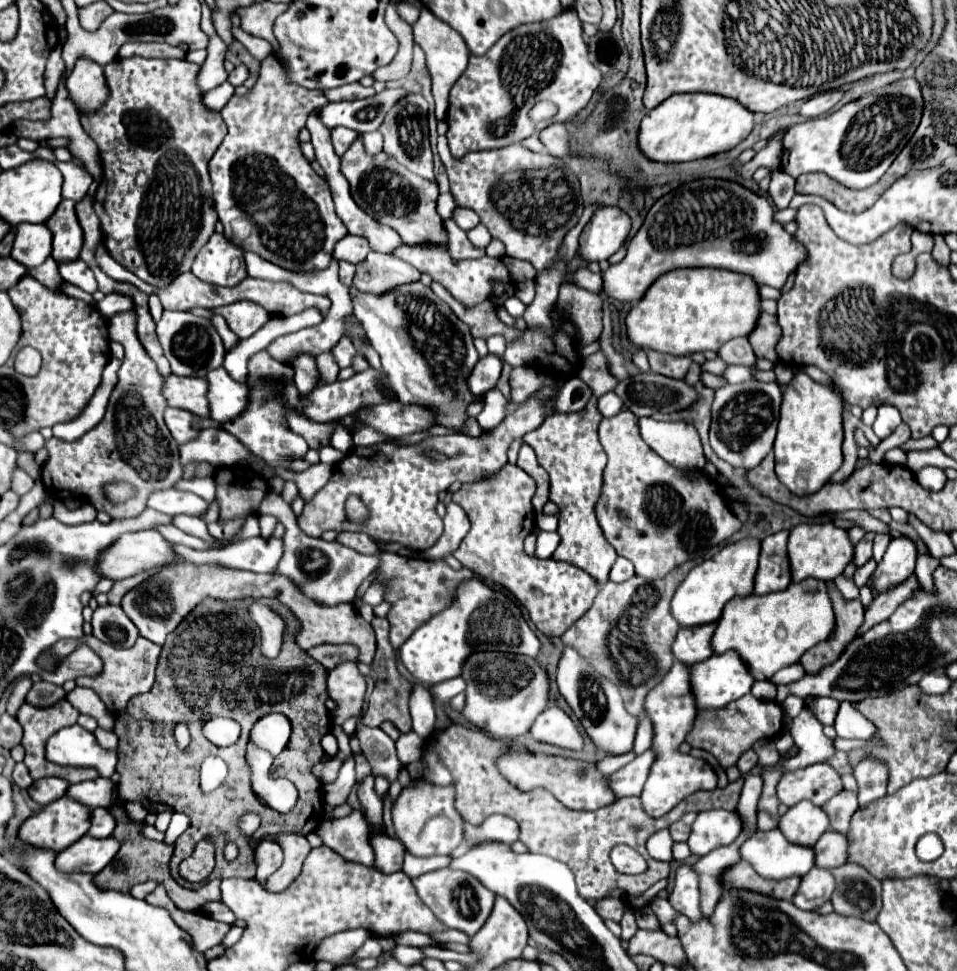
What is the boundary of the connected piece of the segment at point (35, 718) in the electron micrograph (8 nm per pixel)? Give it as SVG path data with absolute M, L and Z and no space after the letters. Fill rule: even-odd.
M61 699L61 701L57 701L55 705L45 707L45 709L39 709L39 707L33 707L33 705L27 705L27 703L21 705L21 709L19 709L19 713L17 713L17 721L19 721L21 727L23 727L23 741L21 741L21 745L23 745L23 749L25 749L25 759L23 759L23 763L27 765L27 769L29 769L29 773L31 773L33 779L41 779L41 777L61 777L61 779L63 779L63 777L71 777L71 779L69 779L71 783L79 783L79 781L87 781L87 779L99 777L99 771L93 769L93 767L61 767L61 765L49 763L49 761L45 759L45 743L47 743L47 739L49 739L55 731L59 731L59 729L63 729L63 727L67 727L67 725L75 725L75 723L77 723L77 717L79 717L79 711L77 711L67 699Z

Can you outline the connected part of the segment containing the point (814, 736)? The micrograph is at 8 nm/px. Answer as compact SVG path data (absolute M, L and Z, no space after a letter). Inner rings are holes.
M803 705L801 713L793 719L791 737L799 749L797 755L787 761L783 759L775 763L773 769L781 769L783 773L797 771L819 761L829 761L837 753L833 739L823 735L823 725L817 721L817 717L807 705Z

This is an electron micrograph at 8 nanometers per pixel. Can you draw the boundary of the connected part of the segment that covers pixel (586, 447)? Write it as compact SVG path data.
M595 353L587 357L581 363L579 377L591 389L595 389L593 399L585 405L585 409L579 413L569 413L569 415L559 415L559 413L549 415L549 419L545 419L545 423L541 423L537 431L523 435L523 441L533 447L539 465L549 473L551 501L561 511L559 527L557 527L561 543L557 551L553 553L553 559L573 563L575 567L581 567L583 571L587 571L599 585L605 585L609 581L609 571L617 559L617 553L605 539L601 525L597 523L597 513L595 513L595 505L601 495L603 469L607 463L605 449L601 447L601 441L597 435L597 427L603 415L597 411L595 401L597 397L601 397L601 393L611 391L611 387L617 385L617 379L607 371L607 361L603 353Z

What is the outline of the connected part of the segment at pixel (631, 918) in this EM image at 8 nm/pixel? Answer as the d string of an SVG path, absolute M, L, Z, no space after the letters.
M626 912L622 917L620 924L622 929L620 939L629 941L638 930L635 915Z

